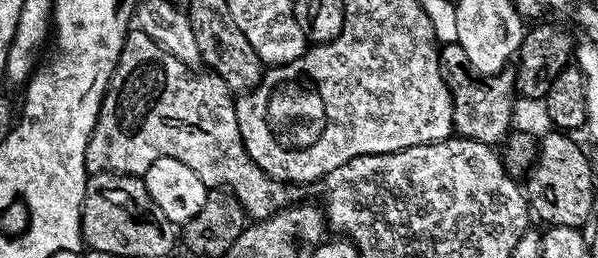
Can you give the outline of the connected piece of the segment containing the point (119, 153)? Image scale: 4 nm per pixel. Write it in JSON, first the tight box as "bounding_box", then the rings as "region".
{"bounding_box":[86,30,298,221],"region":[[[140,30],[129,31],[125,35],[119,62],[113,71],[113,81],[105,91],[95,130],[87,142],[86,173],[125,172],[129,176],[141,176],[149,169],[151,162],[159,158],[179,158],[183,166],[191,166],[191,170],[199,174],[206,188],[226,188],[233,192],[245,208],[246,217],[254,221],[265,220],[282,208],[290,207],[298,199],[298,189],[286,181],[273,180],[258,164],[253,163],[239,134],[234,93],[230,92],[223,78],[214,76],[208,70],[202,73],[201,77],[193,76],[197,74],[190,71],[179,58],[173,57],[167,49],[156,44],[147,34]]]}

